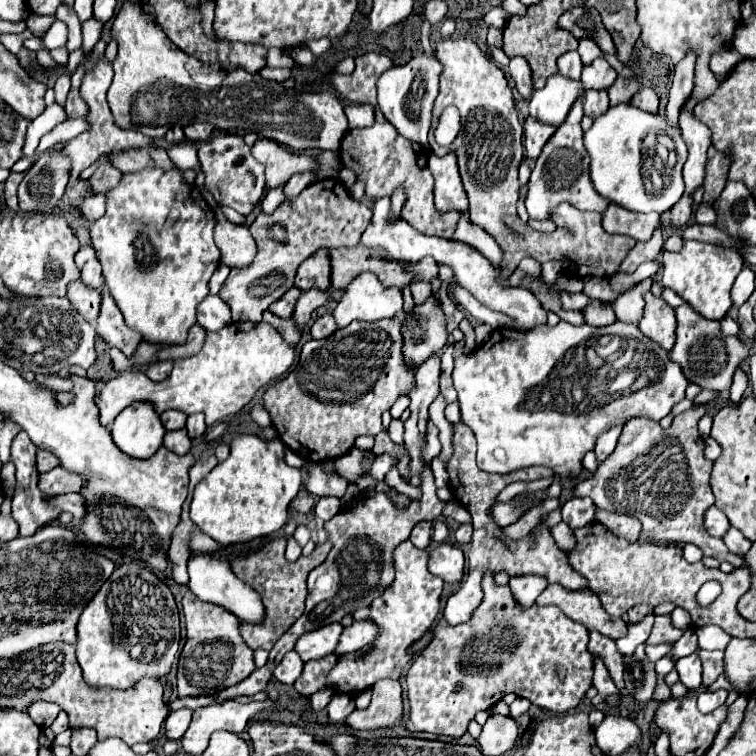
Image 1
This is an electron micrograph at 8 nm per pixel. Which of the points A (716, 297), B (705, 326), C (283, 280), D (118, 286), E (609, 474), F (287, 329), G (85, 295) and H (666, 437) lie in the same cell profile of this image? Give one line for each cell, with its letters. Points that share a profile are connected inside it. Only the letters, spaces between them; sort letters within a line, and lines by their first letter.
A
B
C
D
E H
F
G

